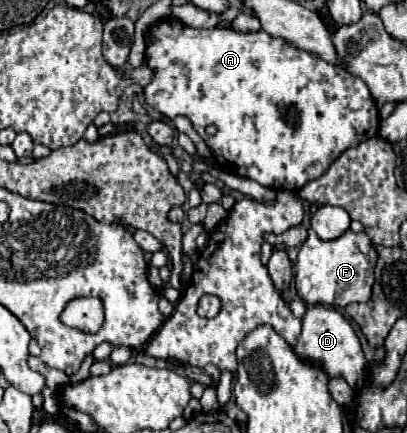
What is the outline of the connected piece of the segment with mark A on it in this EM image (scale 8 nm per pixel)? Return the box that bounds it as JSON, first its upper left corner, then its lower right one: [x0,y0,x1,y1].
[144,18,378,192]

